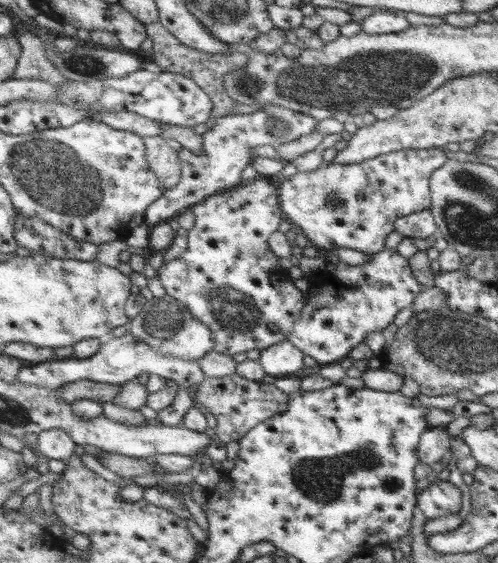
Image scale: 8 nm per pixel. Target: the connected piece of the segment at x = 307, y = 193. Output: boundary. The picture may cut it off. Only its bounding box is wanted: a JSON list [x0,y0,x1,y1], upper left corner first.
[280,147,447,255]

